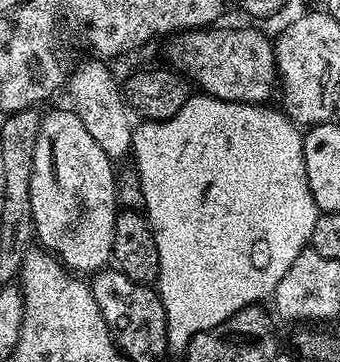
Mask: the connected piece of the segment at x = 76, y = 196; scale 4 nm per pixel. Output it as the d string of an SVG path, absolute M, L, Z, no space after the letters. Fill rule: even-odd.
M70 108L55 109L52 113L42 116L39 122L39 133L35 136L35 150L33 151L33 175L31 176L31 223L34 236L38 244L53 254L61 264L67 266L68 270L74 271L79 275L94 275L101 269L108 268L112 264L113 258L113 231L115 230L115 214L117 212L117 170L116 166L105 155L105 151L98 143L93 140L93 135L85 131L85 123Z

